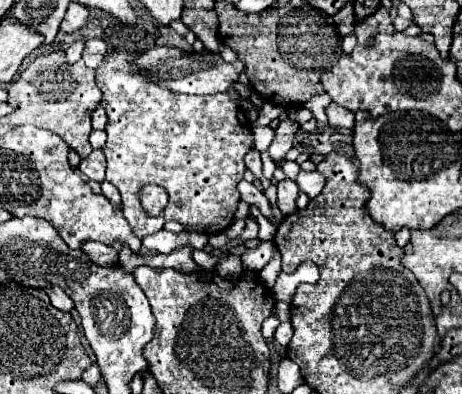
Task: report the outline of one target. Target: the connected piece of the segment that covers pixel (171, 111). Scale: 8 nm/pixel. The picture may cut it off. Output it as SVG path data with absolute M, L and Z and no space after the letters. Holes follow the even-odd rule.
M112 49L100 67L96 69L96 83L102 89L102 101L108 115L106 133L108 141L104 145L104 155L108 161L106 181L110 181L122 195L122 213L138 237L146 237L164 227L166 221L178 221L188 231L198 233L222 233L234 223L234 213L240 201L238 183L246 171L244 155L254 147L252 123L246 111L236 105L232 93L214 95L182 95L170 89L162 89L146 79L136 69L136 53L124 49ZM142 185L162 185L168 191L168 205L160 215L148 215L138 203L138 193Z

